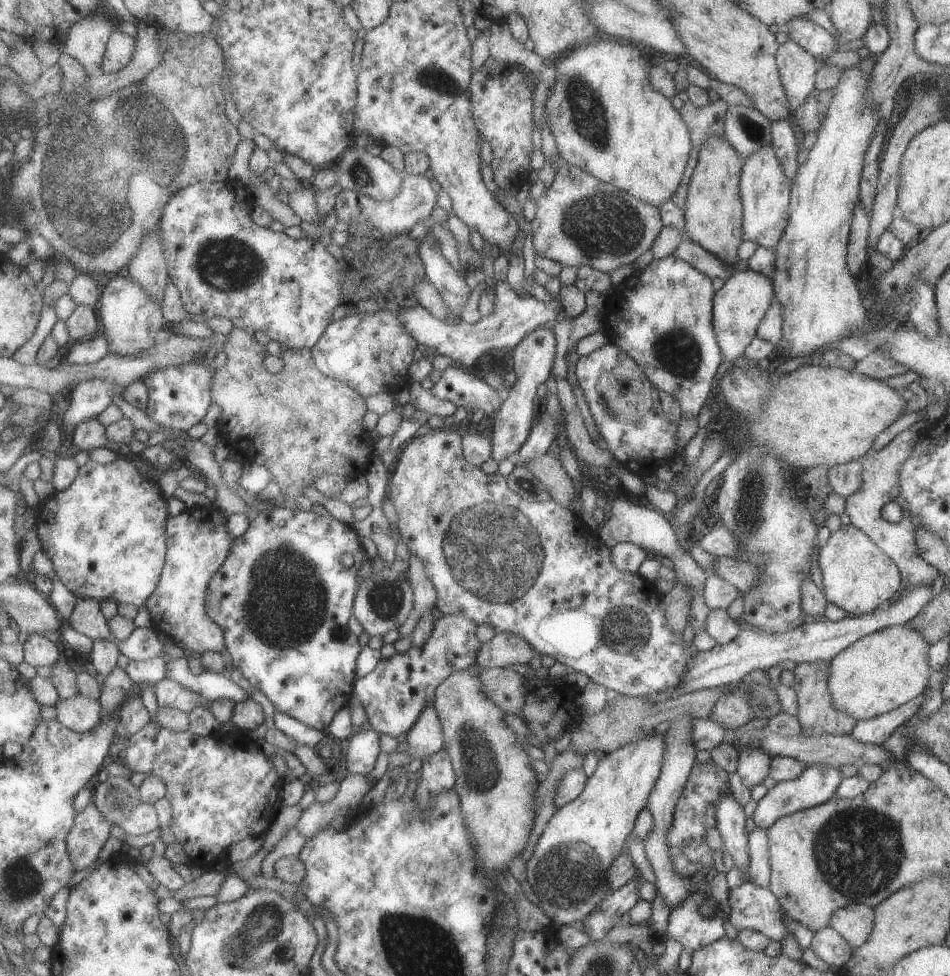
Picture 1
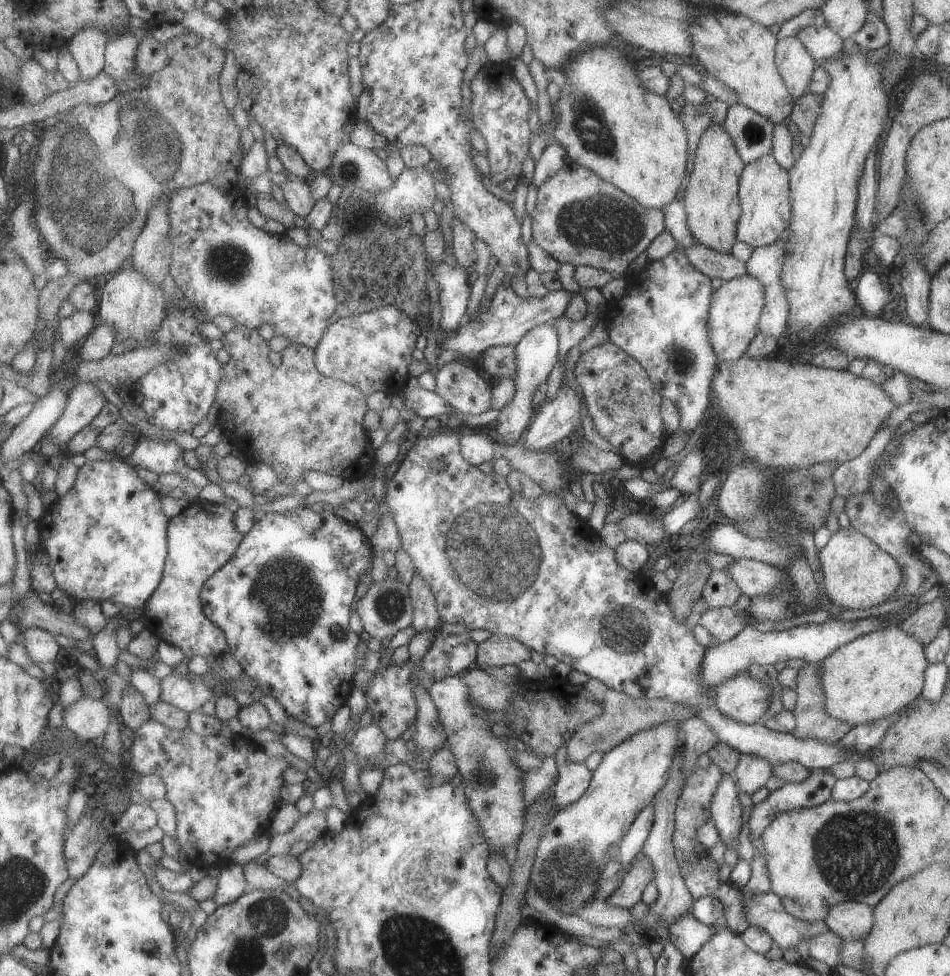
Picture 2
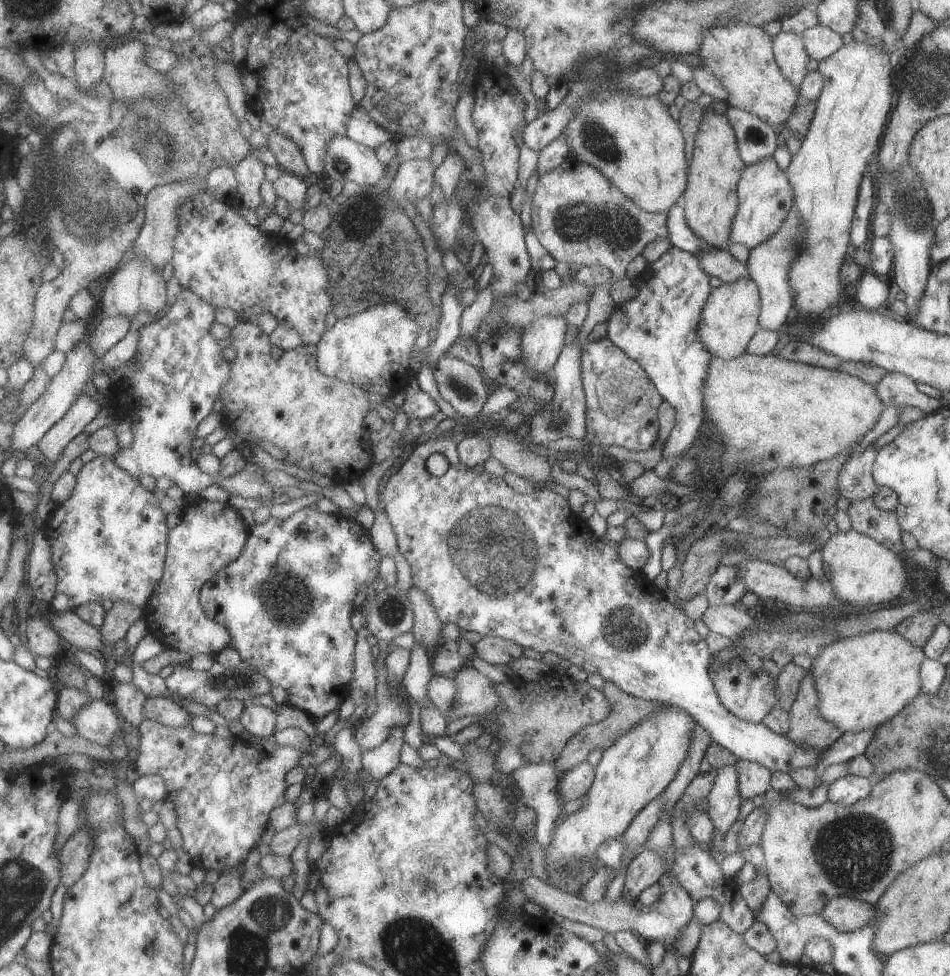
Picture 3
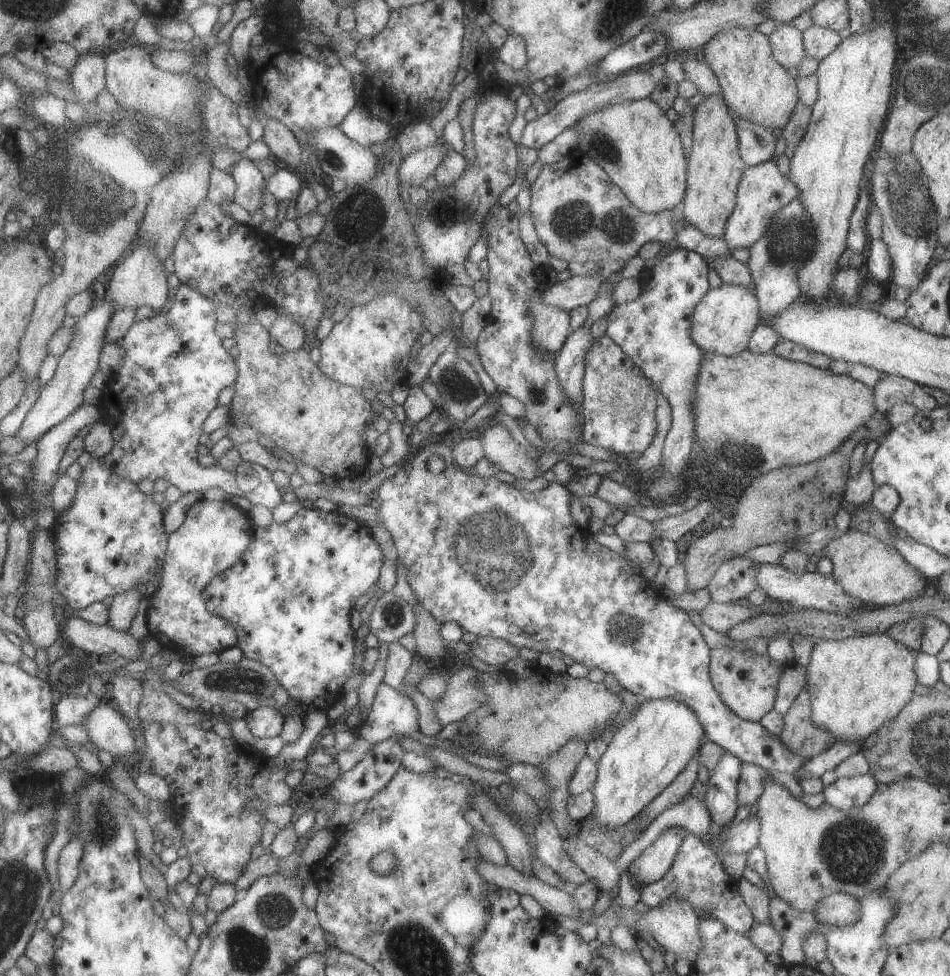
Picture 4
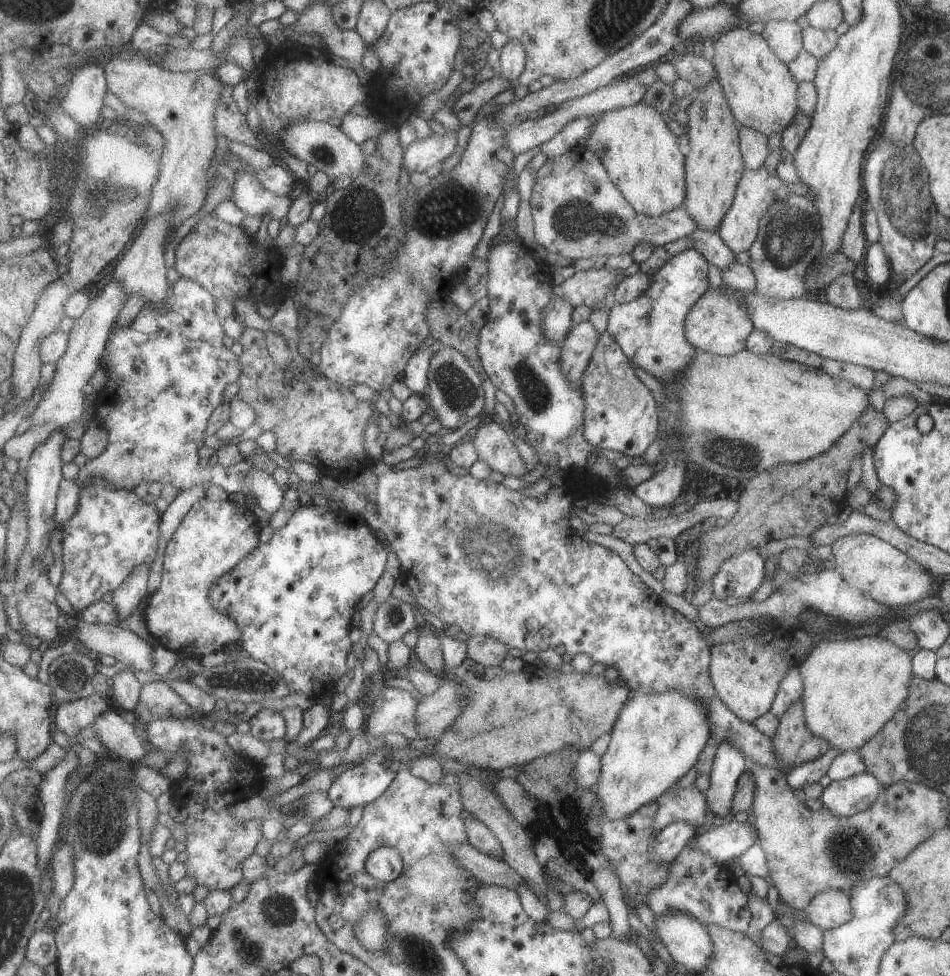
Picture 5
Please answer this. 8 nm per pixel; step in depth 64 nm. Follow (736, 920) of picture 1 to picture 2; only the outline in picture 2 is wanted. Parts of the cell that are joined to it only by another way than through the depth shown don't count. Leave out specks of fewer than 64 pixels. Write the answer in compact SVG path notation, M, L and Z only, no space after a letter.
M770 890L753 894L749 891L739 892L745 922L749 927L757 927L759 930L763 929L782 952L790 946L797 948L797 944L802 936L809 936L811 938L813 935L829 931L824 921L813 921L812 923L808 923L793 918L790 914L787 914L781 901L778 899L778 896L773 894Z

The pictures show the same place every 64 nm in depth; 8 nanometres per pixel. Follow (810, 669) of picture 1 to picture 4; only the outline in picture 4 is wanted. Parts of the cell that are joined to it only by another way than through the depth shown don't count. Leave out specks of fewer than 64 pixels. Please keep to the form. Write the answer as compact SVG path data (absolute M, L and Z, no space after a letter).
M804 685L782 716L784 727L779 738L788 751L810 759L829 748L836 740L810 718L810 694Z

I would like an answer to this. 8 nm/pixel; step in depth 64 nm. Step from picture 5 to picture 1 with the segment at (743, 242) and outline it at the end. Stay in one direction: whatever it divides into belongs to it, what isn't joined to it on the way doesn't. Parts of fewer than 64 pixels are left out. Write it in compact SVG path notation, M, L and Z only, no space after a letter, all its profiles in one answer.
M765 144L743 158L738 191L742 204L742 240L750 240L759 247L773 250L787 224L790 182L770 144Z

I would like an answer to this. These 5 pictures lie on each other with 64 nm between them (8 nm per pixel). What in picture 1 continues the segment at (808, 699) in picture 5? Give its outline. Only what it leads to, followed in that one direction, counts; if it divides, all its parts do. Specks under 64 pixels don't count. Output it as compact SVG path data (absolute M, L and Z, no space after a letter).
M893 625L862 636L829 661L826 685L833 706L858 721L885 714L915 698L926 688L930 673L929 645L909 625Z

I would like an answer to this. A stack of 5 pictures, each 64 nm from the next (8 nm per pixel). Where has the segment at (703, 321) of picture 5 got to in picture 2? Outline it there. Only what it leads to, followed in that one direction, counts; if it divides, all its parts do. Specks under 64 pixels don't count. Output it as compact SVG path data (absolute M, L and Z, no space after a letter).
M750 274L722 281L714 290L708 308L707 334L710 347L719 361L734 361L744 355L747 345L758 333L758 320L763 310L764 290L762 284Z

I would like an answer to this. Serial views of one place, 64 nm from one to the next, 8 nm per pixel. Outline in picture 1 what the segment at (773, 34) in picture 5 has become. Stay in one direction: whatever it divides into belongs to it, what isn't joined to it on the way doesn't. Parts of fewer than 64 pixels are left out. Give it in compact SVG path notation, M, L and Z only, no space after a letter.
M792 40L779 44L775 55L778 75L787 99L787 122L795 123L794 112L814 89L818 62Z

